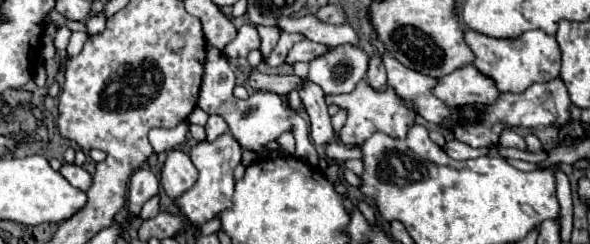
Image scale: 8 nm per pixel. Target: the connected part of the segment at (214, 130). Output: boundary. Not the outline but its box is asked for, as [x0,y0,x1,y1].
[206,114,228,140]

